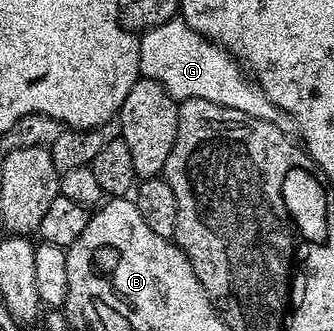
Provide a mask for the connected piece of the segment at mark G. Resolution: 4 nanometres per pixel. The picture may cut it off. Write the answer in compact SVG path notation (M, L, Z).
M176 18L156 28L150 28L148 32L142 33L138 39L138 71L146 79L156 80L176 102L182 102L189 98L201 98L205 102L213 102L221 106L229 106L233 110L241 110L241 114L249 114L253 118L268 120L271 124L282 125L284 123L283 113L279 111L276 104L269 102L269 98L261 91L254 79L245 74L239 61L230 52L220 48L218 44L194 32L182 18Z

